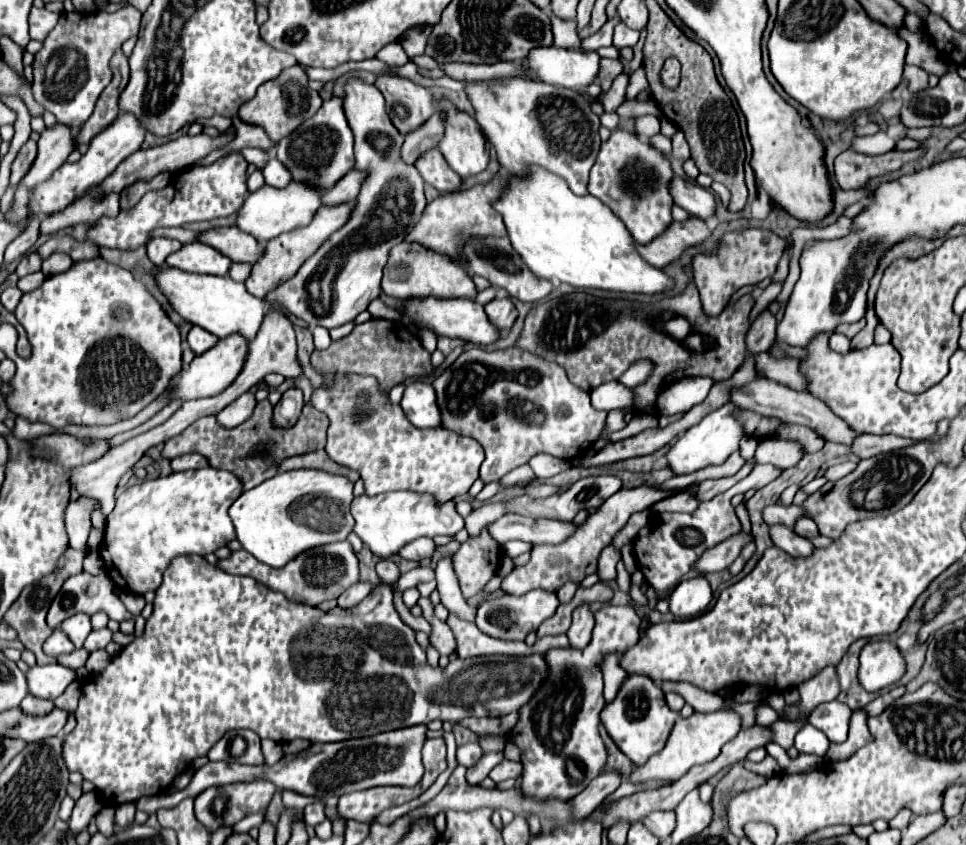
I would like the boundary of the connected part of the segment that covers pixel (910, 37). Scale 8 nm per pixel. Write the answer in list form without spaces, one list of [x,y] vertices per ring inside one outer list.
[[[897,28],[899,36],[909,44],[907,50],[907,64],[919,66],[927,70],[927,74],[937,74],[943,76],[943,72],[949,72],[949,68],[941,62],[937,48],[931,44],[929,36],[911,32],[909,28]]]

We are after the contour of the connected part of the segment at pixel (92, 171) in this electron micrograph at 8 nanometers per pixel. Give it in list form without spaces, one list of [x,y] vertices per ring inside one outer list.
[[[121,112],[111,126],[107,126],[103,132],[99,132],[91,142],[89,150],[77,160],[77,162],[65,162],[61,168],[57,168],[47,184],[39,184],[35,188],[35,196],[31,196],[31,212],[35,214],[53,214],[65,210],[77,196],[81,196],[85,190],[89,190],[95,184],[101,184],[129,154],[137,152],[145,138],[145,128],[131,116],[129,112]]]

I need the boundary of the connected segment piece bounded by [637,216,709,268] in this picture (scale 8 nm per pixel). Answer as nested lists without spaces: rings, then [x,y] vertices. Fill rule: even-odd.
[[[689,216],[685,222],[671,222],[671,228],[663,232],[663,236],[657,236],[651,240],[651,244],[639,244],[637,252],[653,264],[655,268],[663,268],[665,264],[679,260],[685,248],[701,244],[709,236],[709,228],[703,220]]]

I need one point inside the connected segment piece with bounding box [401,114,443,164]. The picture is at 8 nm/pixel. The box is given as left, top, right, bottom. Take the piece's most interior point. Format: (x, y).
(427, 135)

